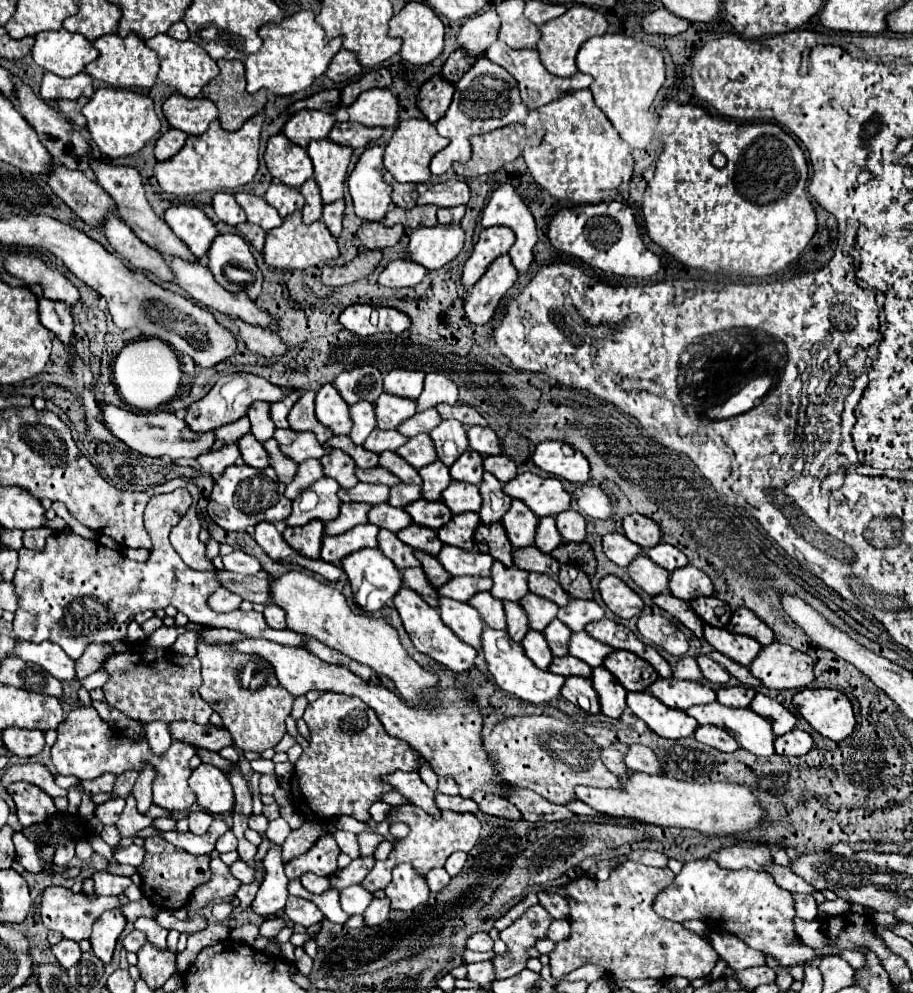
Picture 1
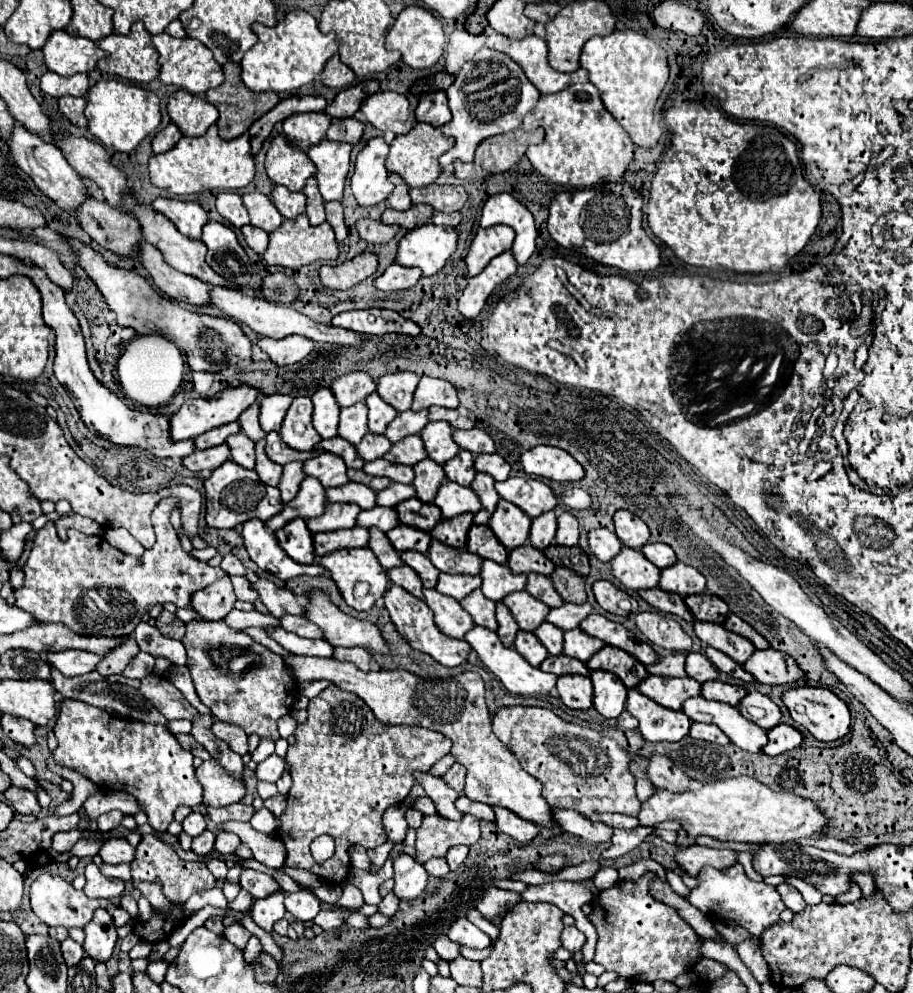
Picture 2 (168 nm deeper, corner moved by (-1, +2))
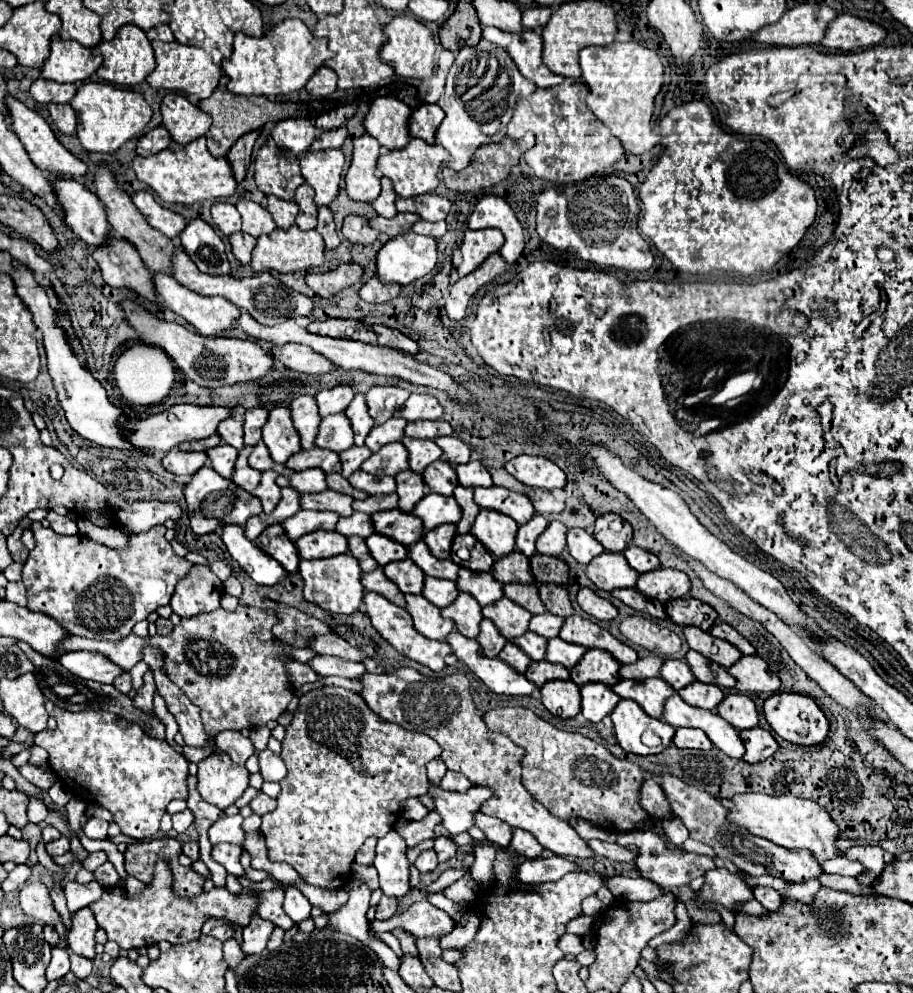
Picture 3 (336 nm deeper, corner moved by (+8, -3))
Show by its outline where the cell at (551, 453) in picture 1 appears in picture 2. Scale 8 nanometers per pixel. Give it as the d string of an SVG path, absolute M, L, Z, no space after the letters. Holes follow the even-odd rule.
M537 445L525 451L521 455L521 467L529 475L553 481L581 481L585 477L585 469L571 453L551 445Z

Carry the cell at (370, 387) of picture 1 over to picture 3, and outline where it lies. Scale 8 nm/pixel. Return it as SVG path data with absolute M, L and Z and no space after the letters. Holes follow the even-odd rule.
M334 386L330 390L322 390L320 394L316 394L320 416L344 412L346 406L352 402L352 398L354 398L354 392L350 386Z

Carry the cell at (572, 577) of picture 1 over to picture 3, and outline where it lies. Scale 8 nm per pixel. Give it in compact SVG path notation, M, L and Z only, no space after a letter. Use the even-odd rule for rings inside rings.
M544 584L544 586L538 586L538 590L540 590L540 600L542 600L542 604L546 606L548 612L558 614L562 618L568 618L574 612L572 604L568 600L568 592L566 592L564 586Z

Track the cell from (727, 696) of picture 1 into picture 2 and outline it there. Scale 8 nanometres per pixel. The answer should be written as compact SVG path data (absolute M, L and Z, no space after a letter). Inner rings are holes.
M707 681L707 683L703 683L701 695L705 699L737 705L747 695L747 689L741 687L741 685L729 685L729 683L723 683L723 681Z

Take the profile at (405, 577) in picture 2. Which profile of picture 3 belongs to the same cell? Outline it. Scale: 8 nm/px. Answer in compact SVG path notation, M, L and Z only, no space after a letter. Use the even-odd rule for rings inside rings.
M374 568L372 572L368 572L368 574L362 574L362 586L366 588L366 590L370 590L370 592L378 592L380 596L384 596L386 600L390 600L392 604L396 604L396 606L404 606L404 594L398 590L398 586L394 584L394 582L390 582L386 576L384 576L384 572L382 572L382 568Z

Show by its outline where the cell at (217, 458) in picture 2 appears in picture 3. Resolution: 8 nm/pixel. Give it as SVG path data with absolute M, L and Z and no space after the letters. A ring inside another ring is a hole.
M172 450L162 458L162 466L172 472L172 474L196 474L204 464L206 464L208 456L206 452L180 452L180 450Z

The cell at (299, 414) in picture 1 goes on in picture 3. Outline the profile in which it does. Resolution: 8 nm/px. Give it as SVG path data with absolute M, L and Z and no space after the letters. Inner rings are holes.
M276 406L270 412L268 422L262 428L262 440L268 446L270 458L280 464L284 464L290 454L300 452L300 436L296 436L288 408Z

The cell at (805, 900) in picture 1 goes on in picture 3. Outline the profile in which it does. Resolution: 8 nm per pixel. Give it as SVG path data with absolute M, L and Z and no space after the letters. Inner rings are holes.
M756 886L754 890L754 898L766 908L766 910L778 910L778 906L780 906L780 894L776 892L776 890L772 890L772 888L762 888L762 886Z

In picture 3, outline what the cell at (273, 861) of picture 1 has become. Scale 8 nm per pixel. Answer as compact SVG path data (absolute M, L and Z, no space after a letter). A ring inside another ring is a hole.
M254 916L252 922L242 932L242 952L246 956L260 954L266 948L272 930L274 930L272 922L264 922L260 916Z

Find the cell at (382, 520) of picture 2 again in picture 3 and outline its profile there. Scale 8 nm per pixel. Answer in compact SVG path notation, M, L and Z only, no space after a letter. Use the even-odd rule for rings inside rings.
M354 512L348 518L340 518L336 524L336 532L342 536L360 536L360 538L368 538L374 530L372 530L372 522L370 516L362 514L362 512Z

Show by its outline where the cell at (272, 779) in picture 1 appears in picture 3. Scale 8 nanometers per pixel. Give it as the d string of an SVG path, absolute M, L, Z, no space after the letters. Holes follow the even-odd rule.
M264 748L258 754L258 760L260 760L260 772L262 772L264 780L268 780L268 782L280 782L280 778L284 778L288 774L288 768L286 768L284 760L280 758L280 754L270 752L268 748Z

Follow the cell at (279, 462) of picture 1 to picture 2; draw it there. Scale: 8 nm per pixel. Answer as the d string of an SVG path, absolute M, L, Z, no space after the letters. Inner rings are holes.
M263 439L255 443L255 453L257 453L257 467L255 467L255 471L259 473L261 481L263 481L265 485L277 487L279 481L281 481L283 467L281 467L281 465L275 465L275 463L267 457L267 453L265 453L265 441L263 441Z

